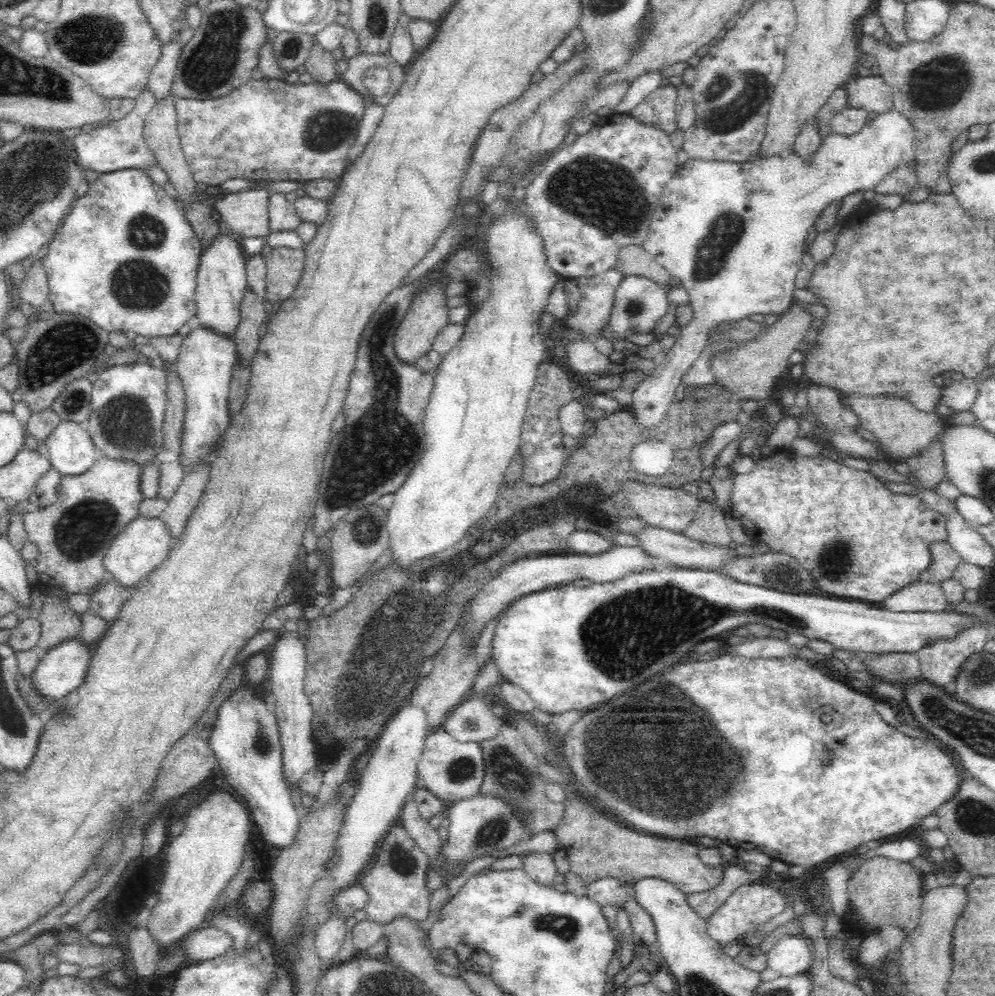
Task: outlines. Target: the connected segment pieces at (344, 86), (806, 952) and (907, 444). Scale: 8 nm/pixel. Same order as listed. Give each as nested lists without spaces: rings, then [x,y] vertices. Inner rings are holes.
[[[340,77],[328,84],[290,84],[285,80],[251,78],[227,96],[194,100],[176,98],[177,129],[185,162],[193,179],[207,186],[218,186],[231,178],[253,181],[318,179],[336,180],[351,163],[348,154],[356,141],[366,101]]]
[[[800,934],[782,935],[767,952],[767,966],[782,976],[806,972],[812,959],[812,946],[809,946]]]
[[[841,394],[842,402],[860,419],[860,428],[869,430],[875,436],[878,449],[892,460],[905,460],[922,452],[934,438],[939,436],[939,432],[946,426],[943,416],[937,411],[926,413],[920,412],[911,402],[904,398],[895,396],[864,396],[863,394]]]

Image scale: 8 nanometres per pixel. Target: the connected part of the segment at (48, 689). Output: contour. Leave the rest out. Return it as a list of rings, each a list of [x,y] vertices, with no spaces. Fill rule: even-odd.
[[[80,635],[49,648],[31,675],[32,685],[49,700],[60,700],[84,682],[92,648]]]

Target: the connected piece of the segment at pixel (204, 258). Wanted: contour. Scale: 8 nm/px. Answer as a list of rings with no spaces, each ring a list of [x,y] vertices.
[[[219,232],[208,246],[203,248],[197,270],[196,318],[201,327],[212,327],[214,331],[233,338],[240,320],[240,307],[247,290],[247,253],[241,246],[241,238]]]

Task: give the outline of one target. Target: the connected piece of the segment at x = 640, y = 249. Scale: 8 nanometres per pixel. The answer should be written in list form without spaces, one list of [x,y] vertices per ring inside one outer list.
[[[643,245],[622,247],[617,257],[615,267],[624,276],[646,277],[664,287],[670,282],[670,273],[648,255]]]

